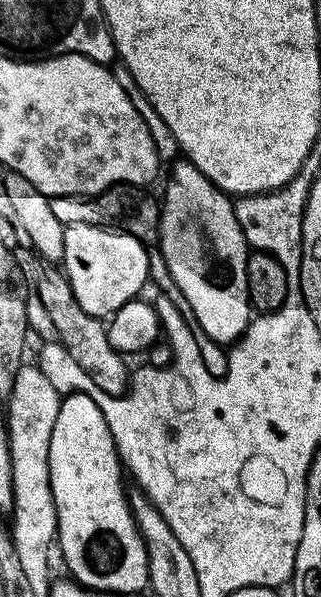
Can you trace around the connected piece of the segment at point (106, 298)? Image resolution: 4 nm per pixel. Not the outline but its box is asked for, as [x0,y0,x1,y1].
[64,224,150,318]

